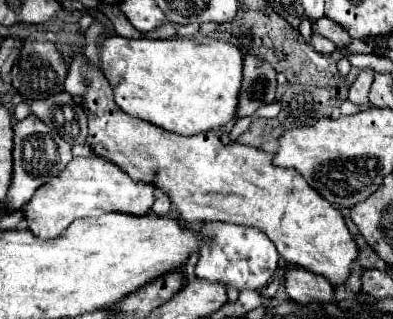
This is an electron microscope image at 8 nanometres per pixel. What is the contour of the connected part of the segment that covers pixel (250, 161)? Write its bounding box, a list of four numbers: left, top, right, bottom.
[65,53,359,287]

